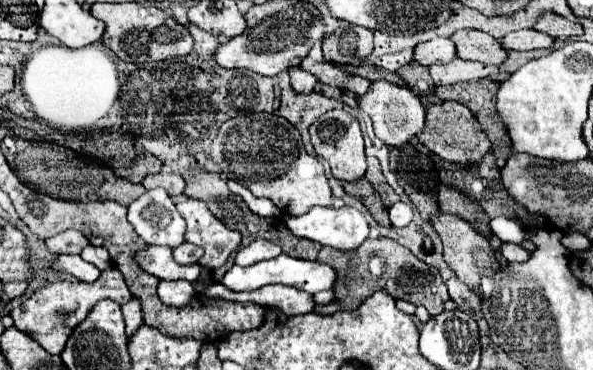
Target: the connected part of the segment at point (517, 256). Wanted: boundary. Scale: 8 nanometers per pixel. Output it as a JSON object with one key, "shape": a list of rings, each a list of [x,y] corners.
{"shape":[[[503,243],[501,245],[501,255],[509,261],[509,263],[521,263],[529,259],[529,251],[523,249],[521,245],[511,245],[511,243]]]}

